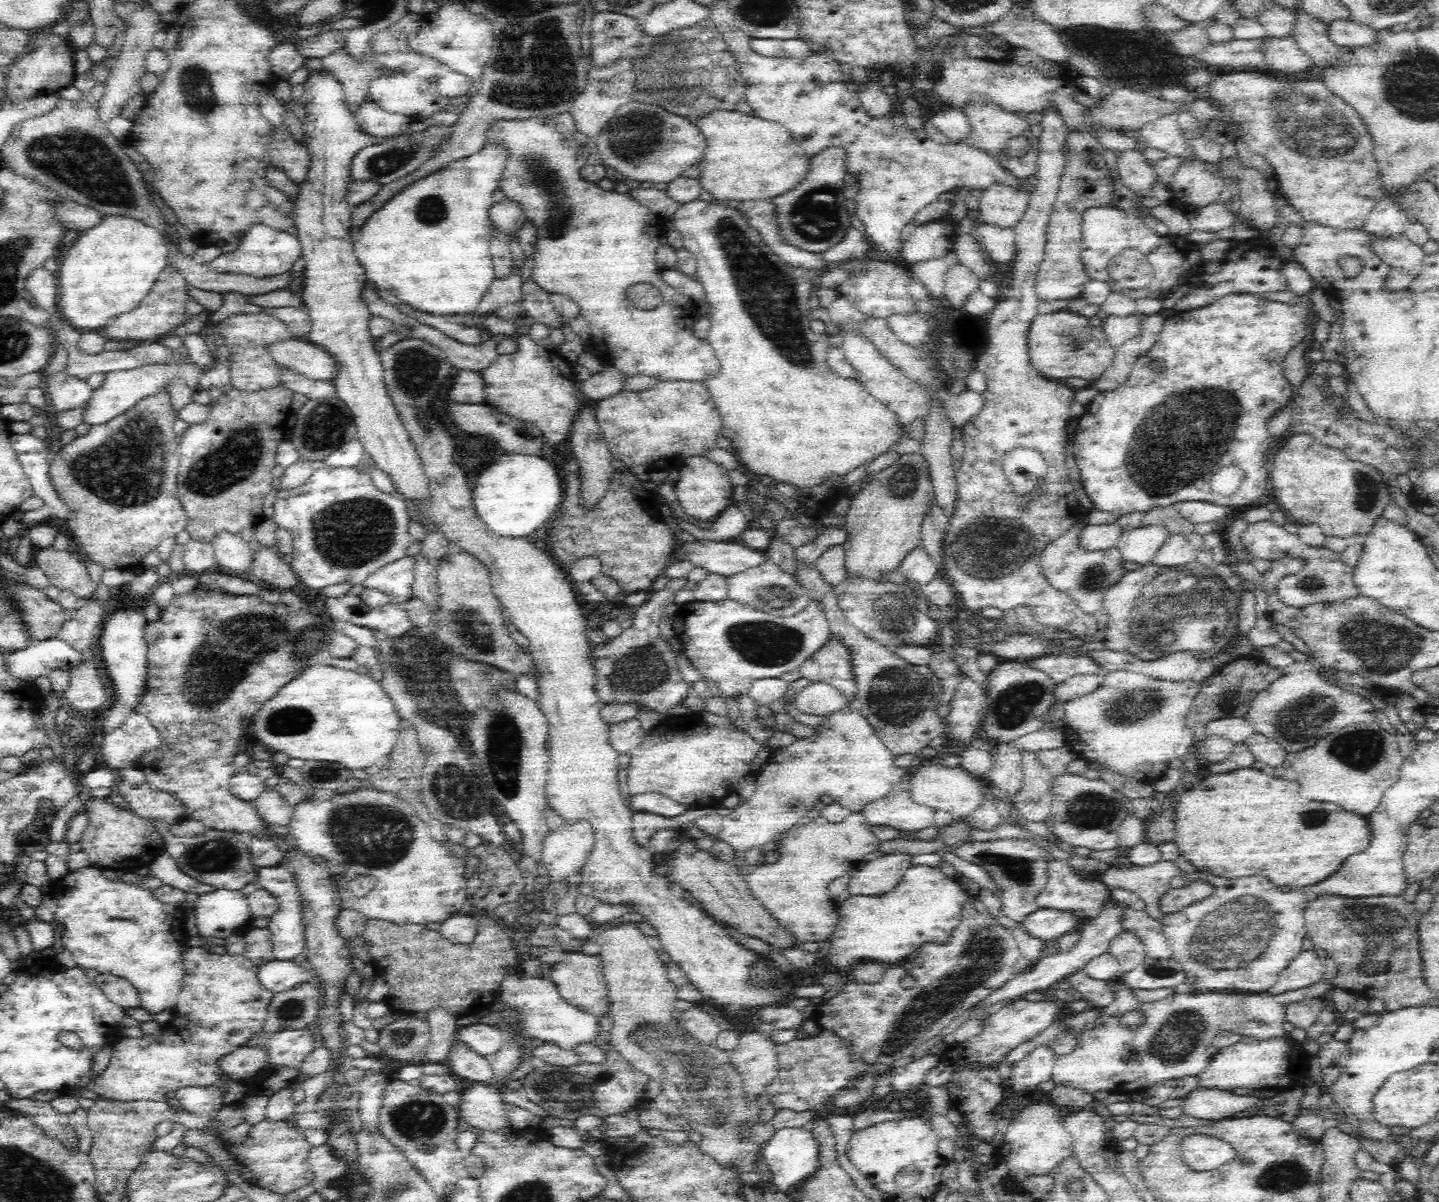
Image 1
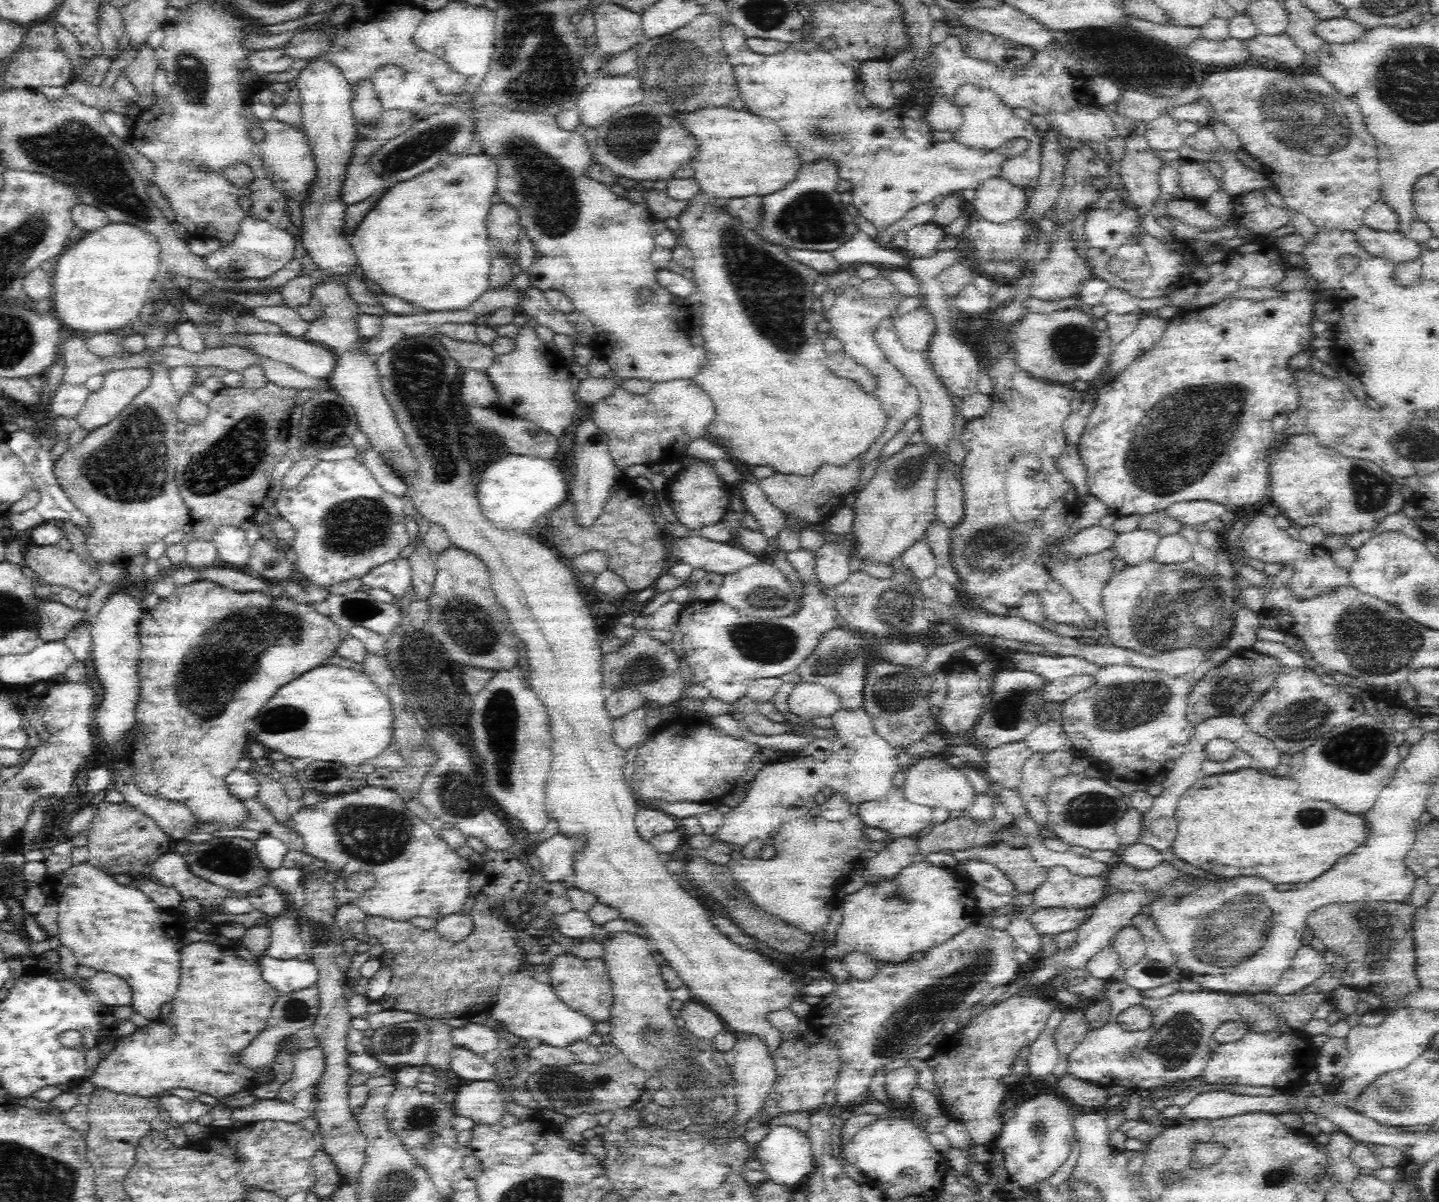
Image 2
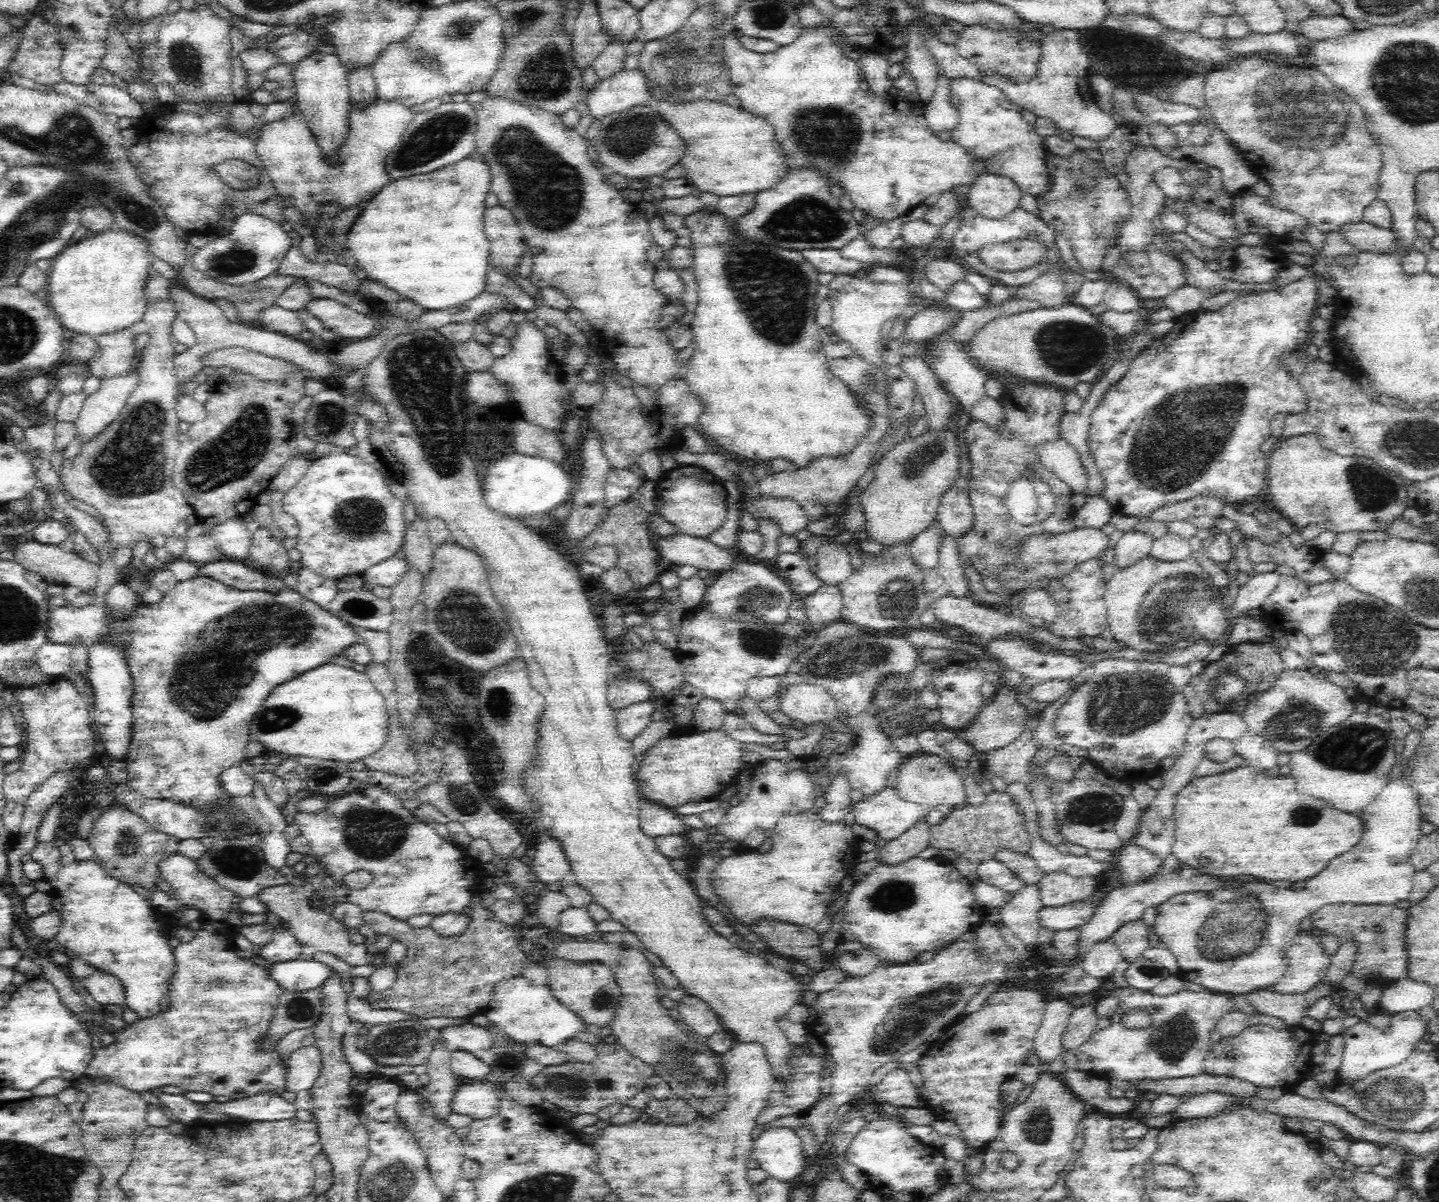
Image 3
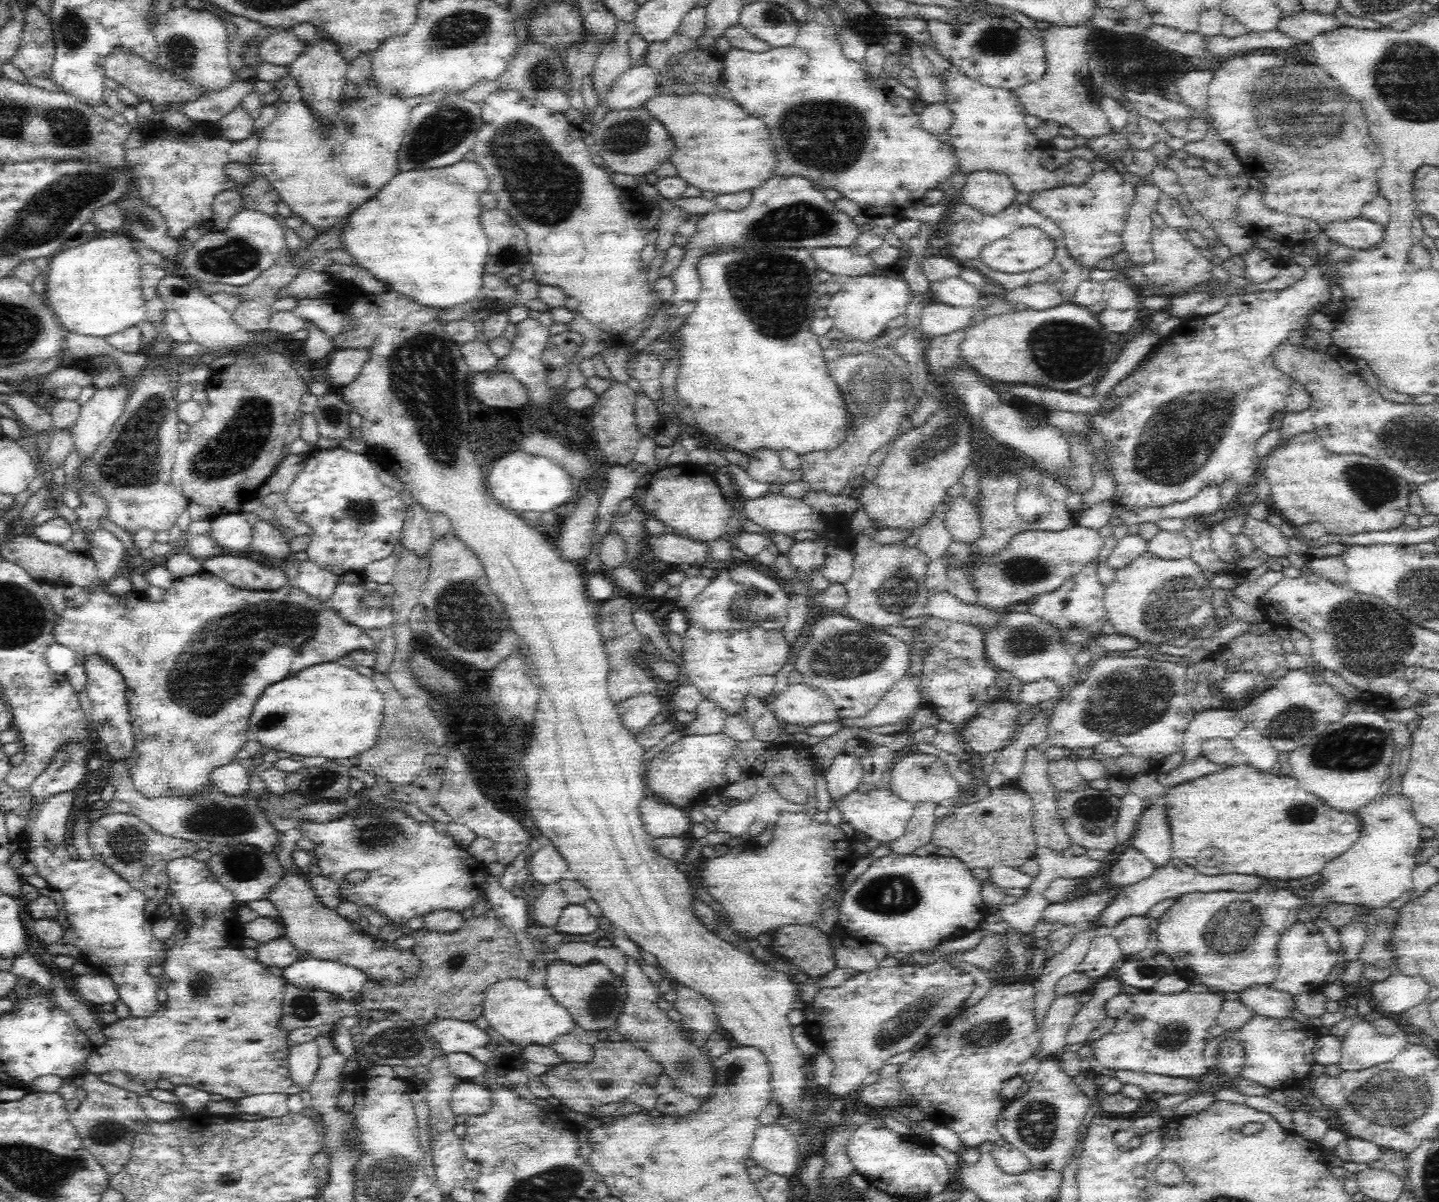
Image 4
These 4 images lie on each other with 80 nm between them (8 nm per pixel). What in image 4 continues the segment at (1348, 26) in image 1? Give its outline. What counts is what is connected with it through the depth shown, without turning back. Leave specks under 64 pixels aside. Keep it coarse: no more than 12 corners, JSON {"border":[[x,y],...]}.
{"border":[[1302,11],[1277,29],[1301,43],[1346,26],[1333,14]]}

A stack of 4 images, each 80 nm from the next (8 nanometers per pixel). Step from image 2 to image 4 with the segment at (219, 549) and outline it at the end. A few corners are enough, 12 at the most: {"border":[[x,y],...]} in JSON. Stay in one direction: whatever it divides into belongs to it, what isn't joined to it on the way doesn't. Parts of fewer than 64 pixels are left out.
{"border":[[245,514],[211,520],[209,535],[225,554],[242,555],[253,527]]}

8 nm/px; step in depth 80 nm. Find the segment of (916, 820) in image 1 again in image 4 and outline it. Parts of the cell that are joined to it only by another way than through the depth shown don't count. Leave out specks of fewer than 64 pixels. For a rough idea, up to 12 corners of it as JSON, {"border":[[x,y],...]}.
{"border":[[889,787],[852,791],[843,820],[888,845],[904,834],[916,805]]}

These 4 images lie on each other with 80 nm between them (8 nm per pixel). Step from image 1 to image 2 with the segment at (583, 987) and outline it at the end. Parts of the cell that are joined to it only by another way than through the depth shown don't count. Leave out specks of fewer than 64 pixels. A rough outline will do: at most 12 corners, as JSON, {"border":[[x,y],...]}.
{"border":[[558,955],[550,984],[594,1022],[610,1018],[612,991],[600,958]]}

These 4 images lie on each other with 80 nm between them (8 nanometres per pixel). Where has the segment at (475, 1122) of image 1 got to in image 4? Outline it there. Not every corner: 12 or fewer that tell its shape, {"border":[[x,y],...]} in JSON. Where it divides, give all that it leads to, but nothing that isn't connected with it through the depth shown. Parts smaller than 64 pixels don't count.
{"border":[[461,1083],[453,1093],[455,1115],[492,1110],[491,1088]]}

